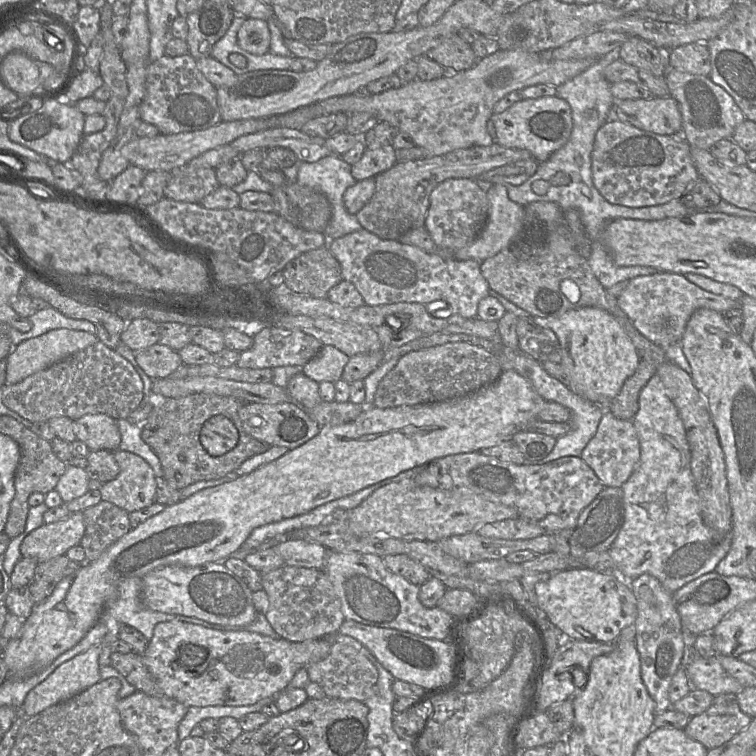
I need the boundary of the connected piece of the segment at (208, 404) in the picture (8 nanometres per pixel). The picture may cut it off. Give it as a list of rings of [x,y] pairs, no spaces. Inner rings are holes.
[[[191,394],[155,400],[141,437],[158,456],[164,478],[182,490],[196,482],[220,479],[235,473],[243,462],[266,452],[270,445],[255,439],[243,428],[240,408],[248,402],[216,394]]]

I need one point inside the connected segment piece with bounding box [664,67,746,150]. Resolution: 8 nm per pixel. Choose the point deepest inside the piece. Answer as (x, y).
(709, 113)

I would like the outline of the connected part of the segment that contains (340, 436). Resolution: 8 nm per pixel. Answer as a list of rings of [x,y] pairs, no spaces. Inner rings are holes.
[[[515,369],[504,370],[499,378],[478,389],[475,392],[467,395],[457,397],[446,401],[431,402],[418,405],[405,405],[393,408],[378,408],[374,405],[365,406],[364,410],[357,416],[357,418],[351,422],[341,425],[325,425],[320,428],[319,433],[304,443],[303,445],[289,450],[286,454],[267,463],[253,472],[241,475],[230,482],[226,482],[219,486],[205,488],[193,494],[192,496],[182,499],[180,502],[167,506],[165,510],[158,513],[155,516],[150,517],[145,522],[138,525],[136,528],[131,529],[127,534],[121,537],[118,541],[112,544],[106,549],[101,556],[93,562],[86,562],[72,575],[62,579],[55,587],[52,594],[44,600],[42,603],[35,605],[31,615],[23,621],[23,625],[17,635],[8,640],[6,646],[3,649],[3,659],[8,668],[8,676],[11,678],[25,679],[45,667],[49,666],[59,655],[65,651],[73,648],[86,633],[99,621],[102,613],[106,608],[108,601],[116,596],[116,591],[119,585],[130,578],[143,578],[148,573],[158,570],[167,566],[184,566],[184,567],[197,567],[211,562],[223,562],[230,557],[232,553],[238,551],[251,532],[259,526],[278,522],[287,518],[295,517],[301,514],[305,514],[312,509],[331,502],[333,500],[343,498],[352,495],[366,487],[381,482],[387,478],[392,478],[401,472],[427,465],[430,462],[443,458],[449,455],[480,452],[484,448],[495,446],[505,440],[512,440],[511,438],[518,432],[527,429],[527,426],[531,422],[535,421],[539,411],[542,409],[545,400],[534,390],[531,383],[521,376]]]

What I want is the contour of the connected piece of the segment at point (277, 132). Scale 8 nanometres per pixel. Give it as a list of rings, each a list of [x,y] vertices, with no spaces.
[[[272,128],[243,135],[229,144],[240,153],[252,149],[283,147],[290,149],[300,162],[316,162],[331,154],[326,139],[304,134],[298,129]]]

